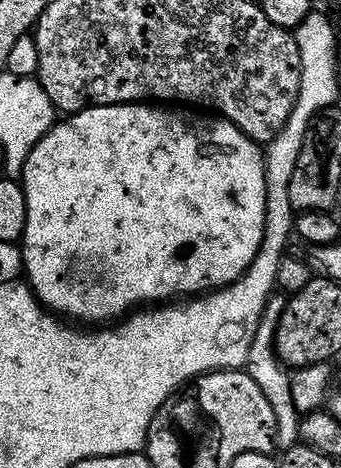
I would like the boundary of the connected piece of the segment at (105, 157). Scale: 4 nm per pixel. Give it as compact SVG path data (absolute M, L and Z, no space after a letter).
M153 102L94 104L92 108L58 119L49 132L39 138L26 158L19 179L27 198L27 222L19 241L21 267L24 275L29 275L27 283L33 289L33 295L50 313L73 322L90 320L93 323L90 325L101 326L150 302L188 298L215 288L224 288L226 284L236 282L257 257L265 236L265 154L262 145L243 134L239 126L216 114L206 115L209 116L206 120L188 120L183 113L172 112L169 108L172 107L158 106Z

